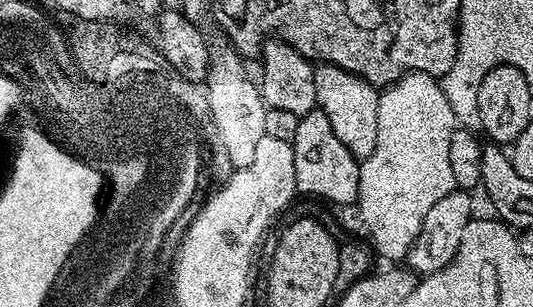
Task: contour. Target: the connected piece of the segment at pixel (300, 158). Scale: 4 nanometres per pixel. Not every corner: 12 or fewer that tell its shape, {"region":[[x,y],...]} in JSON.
{"region":[[319,108],[291,144],[296,188],[357,201],[361,163]]}

